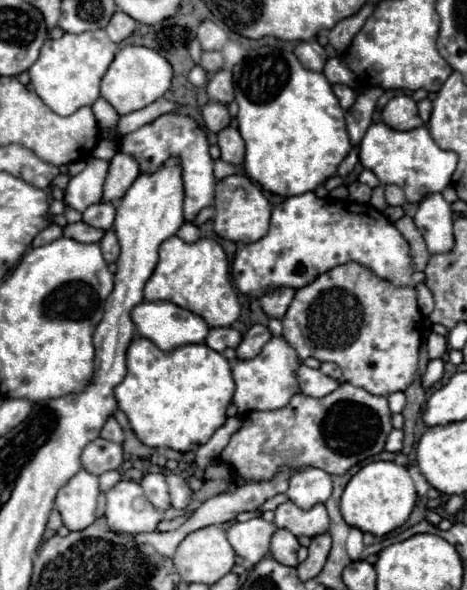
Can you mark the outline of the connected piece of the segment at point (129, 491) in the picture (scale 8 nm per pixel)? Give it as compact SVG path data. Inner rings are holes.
M119 481L107 495L105 519L115 533L155 531L161 513L145 499L143 489L135 481Z

